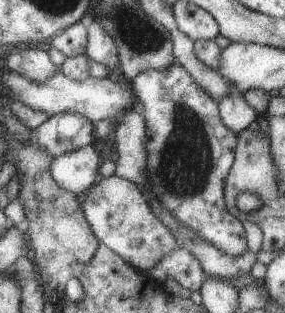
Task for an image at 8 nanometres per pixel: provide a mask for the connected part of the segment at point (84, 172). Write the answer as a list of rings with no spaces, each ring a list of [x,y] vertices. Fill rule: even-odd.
[[[97,143],[83,146],[71,153],[52,159],[49,171],[52,178],[65,190],[81,197],[99,179],[101,154]]]

